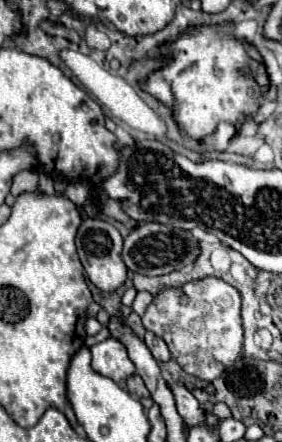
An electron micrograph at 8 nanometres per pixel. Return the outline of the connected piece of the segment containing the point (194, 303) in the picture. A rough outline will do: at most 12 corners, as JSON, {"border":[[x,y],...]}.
{"border":[[209,276],[159,292],[143,326],[187,374],[241,354],[239,292]]}

